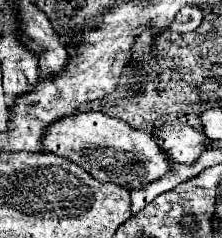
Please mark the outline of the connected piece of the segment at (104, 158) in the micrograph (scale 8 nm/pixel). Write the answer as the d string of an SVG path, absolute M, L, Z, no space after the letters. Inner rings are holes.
M81 112L51 124L51 128L45 132L43 146L47 152L59 154L79 164L93 178L119 184L127 190L141 190L173 168L173 160L163 148L157 146L151 132L135 130L123 120L111 118L101 112Z

